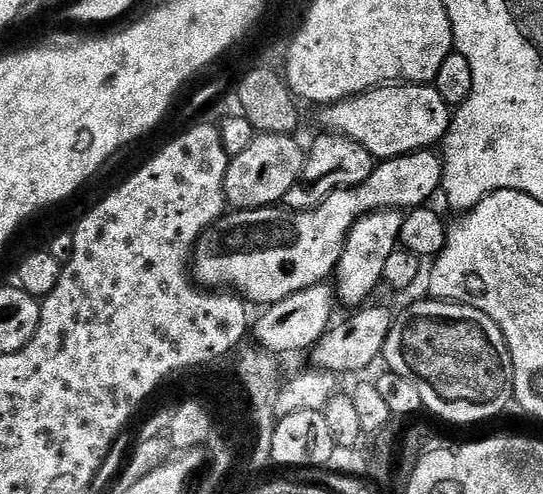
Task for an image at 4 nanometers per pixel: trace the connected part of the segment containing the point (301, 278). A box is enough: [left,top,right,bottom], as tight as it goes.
[193,150,443,306]

